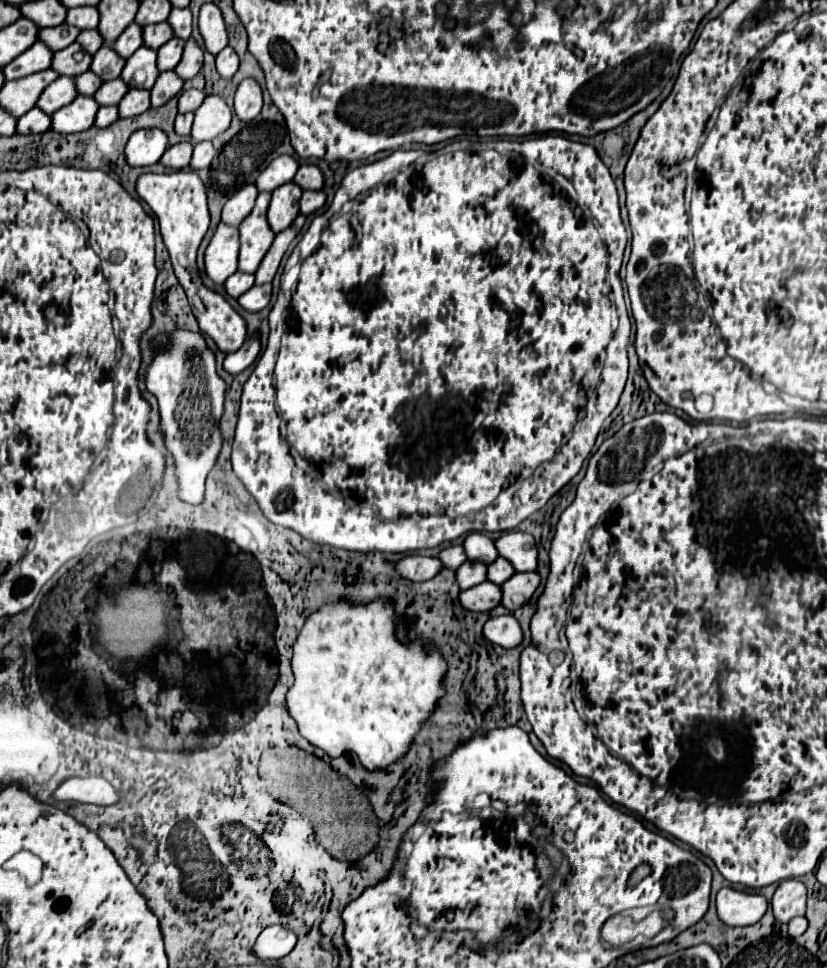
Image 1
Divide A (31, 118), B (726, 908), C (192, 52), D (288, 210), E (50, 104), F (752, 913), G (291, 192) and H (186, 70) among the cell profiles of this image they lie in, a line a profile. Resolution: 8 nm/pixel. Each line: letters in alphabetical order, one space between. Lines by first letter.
A
B F
C H
D G
E

